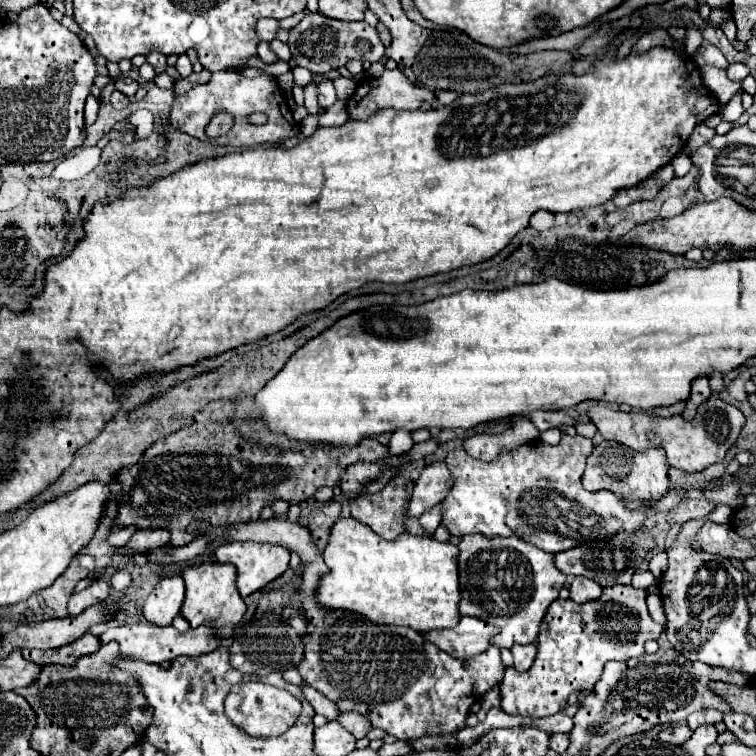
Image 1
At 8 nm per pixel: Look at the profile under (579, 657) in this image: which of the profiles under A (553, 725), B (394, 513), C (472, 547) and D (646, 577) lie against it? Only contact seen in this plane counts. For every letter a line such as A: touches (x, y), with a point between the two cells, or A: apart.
A: touches (548, 716)
B: apart
C: touches (543, 618)
D: touches (637, 588)

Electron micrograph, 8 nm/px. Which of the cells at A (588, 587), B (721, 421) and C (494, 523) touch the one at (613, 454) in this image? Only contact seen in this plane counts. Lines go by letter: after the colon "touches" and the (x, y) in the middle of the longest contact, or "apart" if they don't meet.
A: apart
B: touches (640, 451)
C: touches (611, 491)

